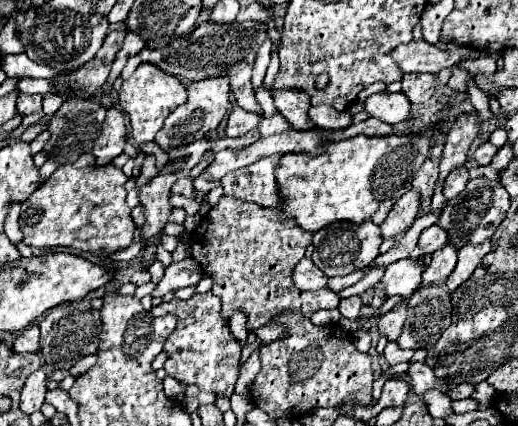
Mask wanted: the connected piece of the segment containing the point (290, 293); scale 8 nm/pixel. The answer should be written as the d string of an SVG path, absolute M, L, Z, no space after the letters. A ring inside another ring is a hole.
M222 196L201 220L197 230L191 234L189 246L191 246L193 258L203 266L203 272L213 278L211 292L219 296L223 302L223 310L221 310L223 318L229 320L233 310L243 310L247 314L247 328L257 330L265 326L281 310L301 310L305 316L311 318L311 314L317 310L339 306L339 294L327 286L317 292L301 292L293 284L293 276L291 276L293 268L305 256L305 248L312 243L312 238L313 233L297 228L295 220L285 220L285 216L277 212L277 208L261 208L257 204Z

